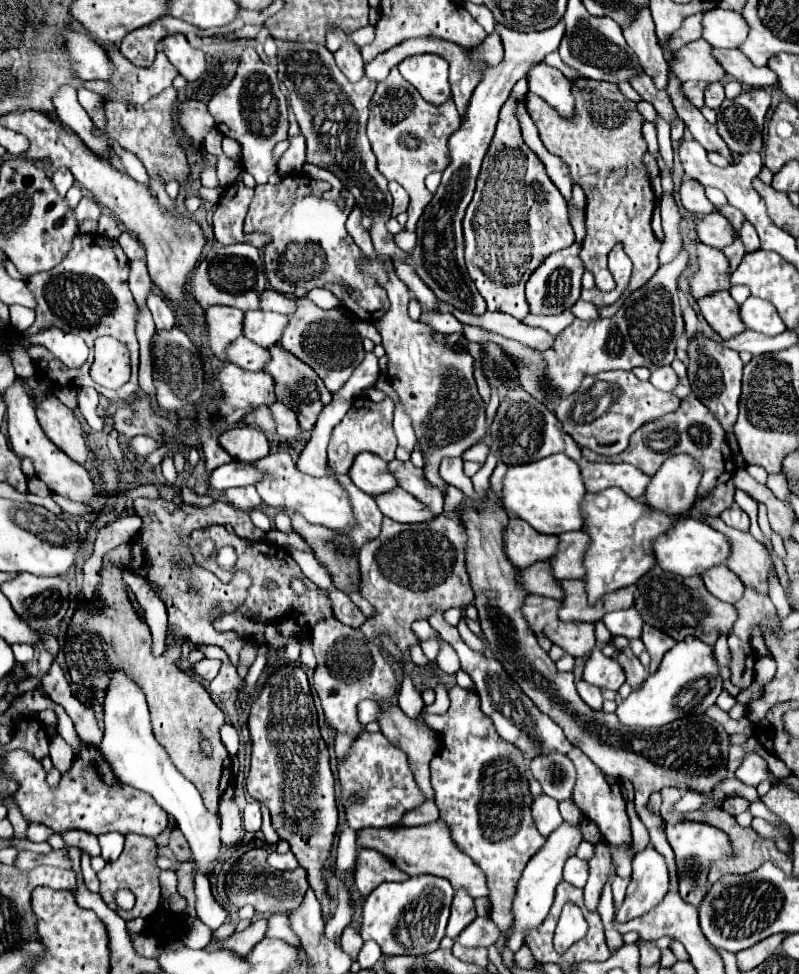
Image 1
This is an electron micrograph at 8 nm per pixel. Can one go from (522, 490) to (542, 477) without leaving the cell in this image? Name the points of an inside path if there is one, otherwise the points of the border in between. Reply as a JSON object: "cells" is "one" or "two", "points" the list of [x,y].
{"cells":"one","points":[[532,485]]}

